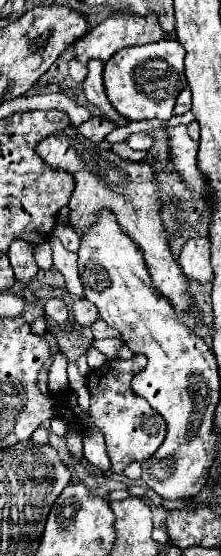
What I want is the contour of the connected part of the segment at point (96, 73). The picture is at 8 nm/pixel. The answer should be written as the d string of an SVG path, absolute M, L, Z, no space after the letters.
M89 62L87 68L89 68L89 74L87 74L87 80L83 82L87 100L91 104L95 104L115 126L127 126L129 124L127 118L123 118L107 100L105 86L103 86L103 64L101 62Z

